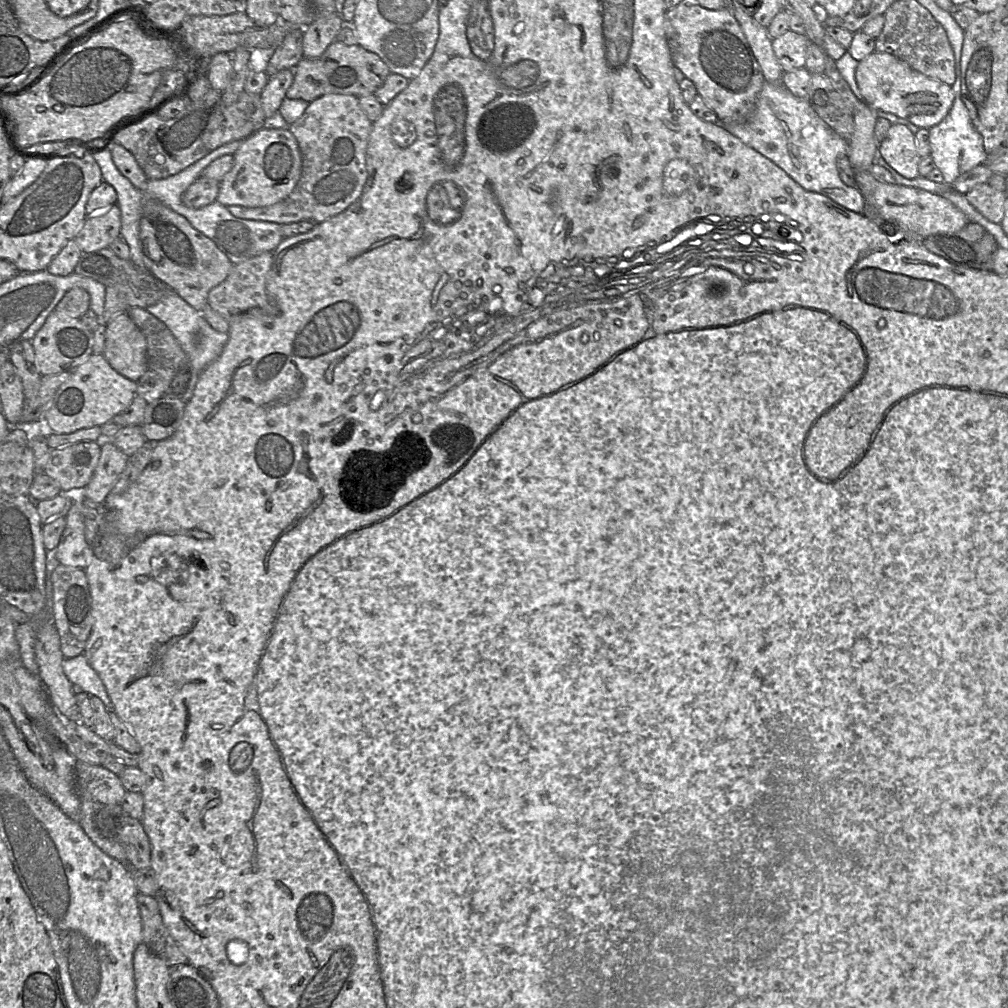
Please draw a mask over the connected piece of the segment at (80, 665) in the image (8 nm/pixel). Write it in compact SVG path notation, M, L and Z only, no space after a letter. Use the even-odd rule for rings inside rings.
M83 654L73 658L63 657L62 668L76 690L97 696L108 710L113 710L112 701L102 680Z

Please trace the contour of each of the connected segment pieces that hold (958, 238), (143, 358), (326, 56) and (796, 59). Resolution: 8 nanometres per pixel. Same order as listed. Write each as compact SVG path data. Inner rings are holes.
M969 221L962 229L918 237L930 252L951 263L978 270L993 270L998 249L995 237L982 225Z
M127 312L106 323L103 356L122 376L137 382L148 370L147 341Z
M333 41L318 58L303 57L294 69L294 81L286 92L289 99L302 99L308 103L327 94L373 95L390 74L388 66L375 53L359 44L346 45Z
M787 30L772 39L772 47L783 72L803 68L806 62L806 50L810 40L805 34Z

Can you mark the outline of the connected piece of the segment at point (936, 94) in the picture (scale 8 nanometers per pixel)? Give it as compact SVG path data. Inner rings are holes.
M873 51L861 60L856 67L855 79L863 101L870 108L894 114L919 128L930 129L940 123L949 113L955 98L950 85L914 70L886 52Z

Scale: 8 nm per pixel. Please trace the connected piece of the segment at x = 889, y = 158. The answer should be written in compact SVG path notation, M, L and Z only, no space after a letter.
M892 124L885 138L878 145L878 156L907 179L919 175L918 164L921 157L918 154L915 134L901 124Z

